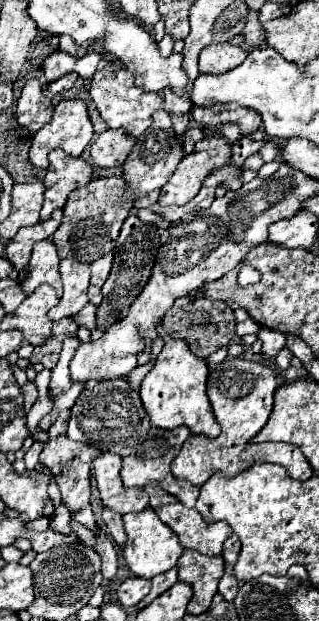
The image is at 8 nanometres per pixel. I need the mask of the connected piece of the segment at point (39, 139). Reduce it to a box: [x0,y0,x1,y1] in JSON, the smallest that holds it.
[29,100,93,168]

